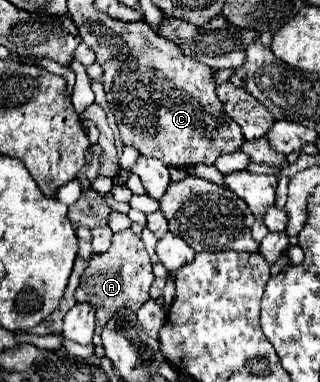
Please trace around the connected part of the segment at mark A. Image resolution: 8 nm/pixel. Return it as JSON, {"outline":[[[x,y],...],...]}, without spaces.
{"outline":[[[128,228],[124,232],[114,234],[112,246],[104,254],[94,254],[90,258],[88,268],[80,278],[80,286],[76,290],[78,302],[90,302],[96,308],[96,334],[100,336],[104,324],[112,318],[112,314],[120,312],[120,308],[132,304],[132,312],[136,312],[144,302],[150,300],[150,288],[154,282],[150,256],[140,242],[140,238]]]}

